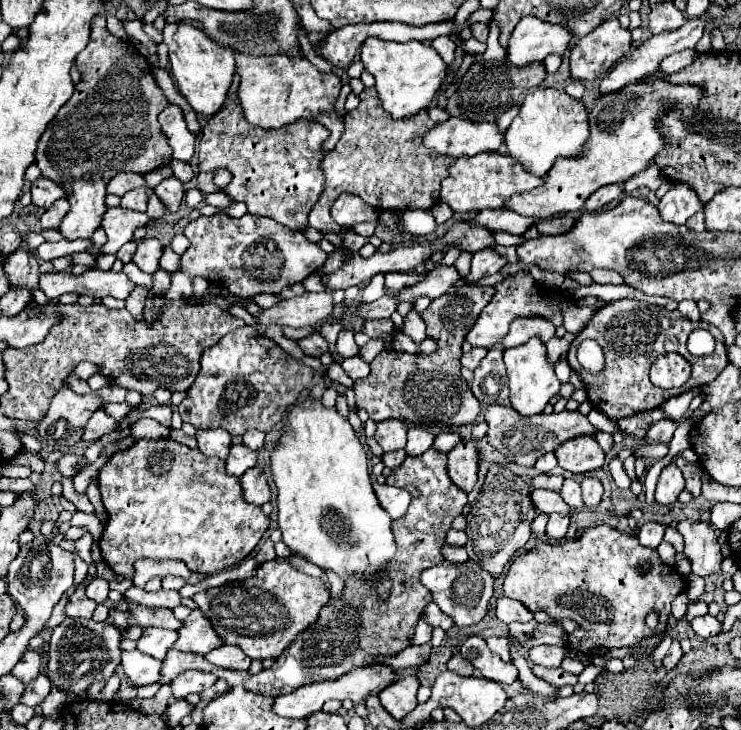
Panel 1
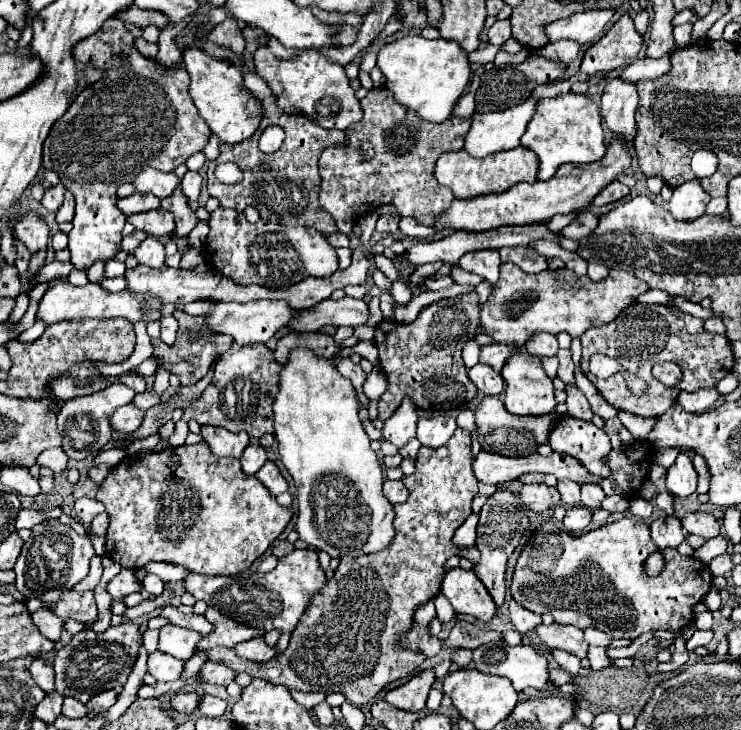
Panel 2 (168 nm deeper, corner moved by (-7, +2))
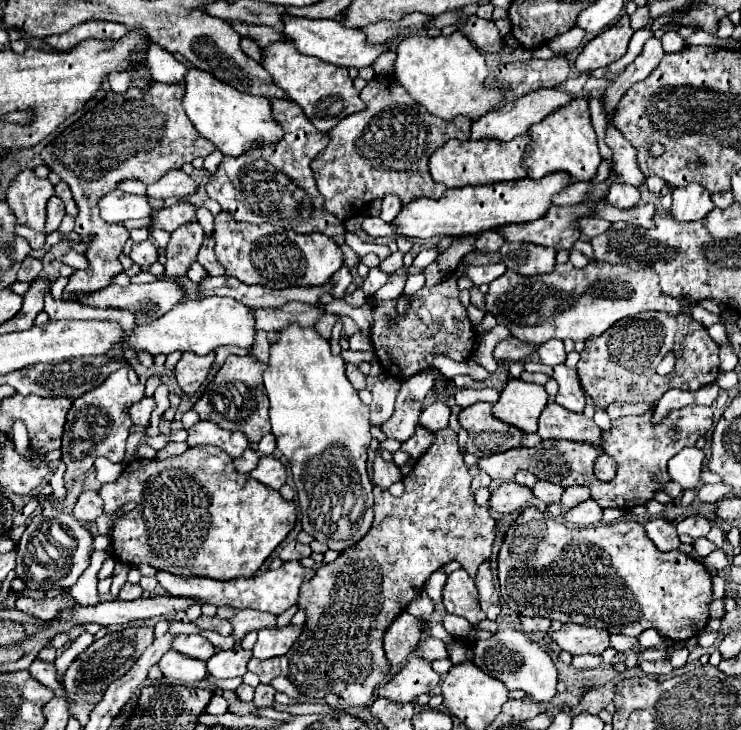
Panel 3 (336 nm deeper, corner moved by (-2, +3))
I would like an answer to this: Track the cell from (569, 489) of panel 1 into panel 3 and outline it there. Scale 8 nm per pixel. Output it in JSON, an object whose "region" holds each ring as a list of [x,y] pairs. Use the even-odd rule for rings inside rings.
{"region":[[[538,480],[538,482],[532,486],[532,494],[534,494],[540,502],[544,502],[544,504],[558,504],[562,492],[564,492],[564,488],[560,488],[558,484],[544,482],[544,480]]]}

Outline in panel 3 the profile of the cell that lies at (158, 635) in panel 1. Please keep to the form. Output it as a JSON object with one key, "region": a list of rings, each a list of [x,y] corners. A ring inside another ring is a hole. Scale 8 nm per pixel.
{"region":[[[180,634],[174,638],[174,644],[172,644],[174,650],[190,656],[190,658],[198,658],[198,660],[210,660],[214,656],[214,646],[212,642],[208,642],[206,638],[202,638],[200,634]]]}

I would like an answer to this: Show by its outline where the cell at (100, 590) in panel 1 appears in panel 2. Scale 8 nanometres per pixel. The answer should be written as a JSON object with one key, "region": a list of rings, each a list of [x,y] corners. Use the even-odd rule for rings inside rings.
{"region":[[[121,569],[119,575],[115,575],[109,583],[107,583],[107,593],[113,597],[113,599],[123,599],[127,597],[129,593],[135,593],[141,589],[141,583],[135,581],[133,577],[133,571],[131,569]]]}

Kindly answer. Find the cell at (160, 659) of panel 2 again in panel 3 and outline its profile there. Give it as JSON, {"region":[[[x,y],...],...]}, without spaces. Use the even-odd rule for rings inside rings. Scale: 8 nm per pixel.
{"region":[[[168,650],[158,664],[164,678],[172,684],[194,684],[208,676],[206,662],[192,660],[190,656],[182,656],[176,650]]]}

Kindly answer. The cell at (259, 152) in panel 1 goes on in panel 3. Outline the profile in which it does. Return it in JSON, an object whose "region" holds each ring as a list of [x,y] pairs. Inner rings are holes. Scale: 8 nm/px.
{"region":[[[270,100],[270,102],[272,102],[272,114],[274,114],[274,118],[284,128],[284,138],[278,144],[274,144],[274,146],[256,146],[256,148],[248,150],[244,156],[224,158],[222,164],[218,166],[216,174],[210,176],[210,180],[206,184],[206,192],[208,192],[208,196],[212,200],[216,200],[220,204],[220,208],[224,212],[228,212],[238,222],[252,222],[252,224],[270,222],[274,226],[282,226],[282,228],[294,230],[298,234],[320,232],[320,234],[326,234],[330,238],[334,238],[334,242],[342,246],[344,244],[344,236],[346,236],[344,222],[324,210],[324,198],[320,196],[320,192],[316,188],[314,174],[312,174],[312,168],[310,168],[312,158],[318,152],[324,150],[324,146],[328,144],[330,136],[318,132],[310,124],[310,120],[304,116],[304,112],[300,110],[300,106],[296,106],[292,100]]]}

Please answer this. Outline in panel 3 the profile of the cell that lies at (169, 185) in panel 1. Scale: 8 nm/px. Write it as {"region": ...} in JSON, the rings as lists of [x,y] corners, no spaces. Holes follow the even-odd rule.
{"region":[[[200,224],[180,226],[172,232],[172,238],[166,246],[166,270],[164,276],[186,276],[192,262],[196,262],[196,254],[202,246],[204,230]]]}

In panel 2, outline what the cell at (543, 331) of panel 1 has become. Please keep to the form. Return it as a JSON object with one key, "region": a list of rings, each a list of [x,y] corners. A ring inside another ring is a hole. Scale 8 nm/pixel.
{"region":[[[535,333],[533,337],[529,337],[529,341],[525,343],[525,349],[531,355],[539,355],[539,357],[551,357],[557,355],[557,339],[555,335],[549,333]]]}

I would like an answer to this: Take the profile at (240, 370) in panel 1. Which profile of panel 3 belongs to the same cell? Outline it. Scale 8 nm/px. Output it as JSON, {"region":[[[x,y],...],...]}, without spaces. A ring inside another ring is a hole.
{"region":[[[230,356],[218,370],[210,388],[194,404],[194,410],[200,414],[200,420],[212,420],[224,430],[240,430],[248,436],[250,442],[260,442],[260,438],[270,432],[270,404],[262,388],[262,372],[262,364],[252,356]],[[250,396],[254,402],[250,402]]]}

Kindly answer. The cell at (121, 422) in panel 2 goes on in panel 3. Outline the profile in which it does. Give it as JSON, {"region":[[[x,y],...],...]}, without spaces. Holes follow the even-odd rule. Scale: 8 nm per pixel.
{"region":[[[146,396],[144,400],[140,400],[138,404],[130,406],[130,416],[132,416],[134,426],[136,426],[136,428],[144,428],[144,426],[148,426],[148,422],[150,422],[150,414],[152,414],[154,408],[156,408],[154,398],[148,398],[148,396]]]}

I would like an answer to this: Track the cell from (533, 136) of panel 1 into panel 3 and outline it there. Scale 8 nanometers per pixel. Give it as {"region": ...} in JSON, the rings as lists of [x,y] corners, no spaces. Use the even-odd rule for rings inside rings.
{"region":[[[576,98],[568,106],[560,108],[558,112],[550,114],[546,120],[534,124],[528,130],[530,142],[528,142],[526,156],[524,156],[528,178],[540,180],[552,172],[566,172],[576,182],[590,182],[596,176],[598,166],[602,162],[602,156],[598,152],[596,132],[594,132],[592,122],[590,122],[588,108],[590,108],[588,100]]]}

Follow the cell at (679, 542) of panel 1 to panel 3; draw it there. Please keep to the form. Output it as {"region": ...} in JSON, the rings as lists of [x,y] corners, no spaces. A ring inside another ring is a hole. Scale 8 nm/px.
{"region":[[[696,538],[696,542],[694,542],[694,550],[696,550],[698,556],[706,558],[710,552],[716,550],[716,546],[714,546],[710,540],[706,540],[706,538]]]}

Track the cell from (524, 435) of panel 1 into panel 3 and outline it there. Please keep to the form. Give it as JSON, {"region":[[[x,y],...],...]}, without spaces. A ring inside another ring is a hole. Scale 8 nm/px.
{"region":[[[476,402],[464,408],[458,420],[470,436],[466,451],[478,458],[516,448],[524,436],[518,428],[492,416],[492,402]]]}

